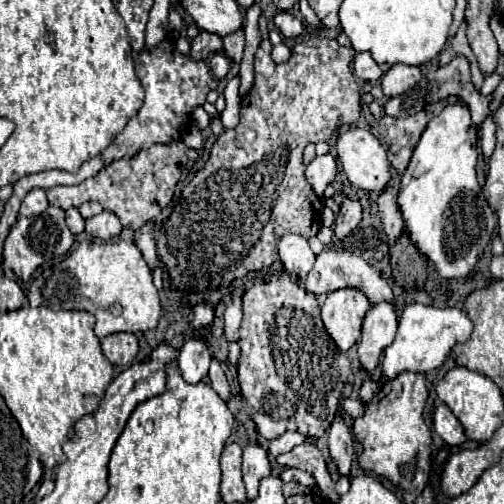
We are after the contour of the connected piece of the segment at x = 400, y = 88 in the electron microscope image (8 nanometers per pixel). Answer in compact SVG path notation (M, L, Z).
M395 64L391 66L383 78L381 78L381 86L383 86L383 94L387 98L391 96L399 96L405 90L409 90L411 86L415 86L421 80L421 70L417 66L407 66L407 64Z

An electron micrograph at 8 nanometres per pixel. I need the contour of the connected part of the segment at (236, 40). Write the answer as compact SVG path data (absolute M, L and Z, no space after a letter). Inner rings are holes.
M237 30L229 36L223 38L223 50L225 54L235 60L235 62L241 62L241 56L243 56L243 48L245 48L245 36L243 36L243 30Z

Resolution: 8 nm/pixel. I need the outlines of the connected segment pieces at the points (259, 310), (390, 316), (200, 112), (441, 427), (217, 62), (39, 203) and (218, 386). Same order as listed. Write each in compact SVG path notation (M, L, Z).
M289 272L273 274L265 282L255 282L243 298L243 324L241 324L241 358L239 358L239 386L243 396L243 410L251 416L261 430L265 440L281 436L285 430L299 430L307 438L319 438L331 426L339 398L343 394L343 370L341 356L337 356L337 346L329 338L317 298L303 288L303 284L293 282Z
M391 302L375 304L363 320L363 336L359 342L359 360L365 370L375 370L381 352L393 342L397 332L397 312Z
M199 106L199 108L195 108L195 112L191 114L191 120L193 120L193 124L199 128L199 130L205 130L209 124L211 124L211 118L209 118L209 114Z
M439 404L433 416L433 424L435 424L435 432L449 444L449 446L461 446L467 438L463 432L461 422L453 416L453 412L445 406Z
M213 54L213 56L209 58L209 68L211 68L211 72L213 72L217 78L223 78L223 76L227 74L227 70L229 70L229 60L227 60L223 54Z
M33 188L33 190L23 198L19 216L37 216L37 214L41 214L45 208L47 208L47 196L45 196L45 190Z
M213 358L211 362L211 368L209 368L209 378L211 378L211 386L213 390L223 398L223 400L229 400L229 384L227 384L227 378L221 370L221 362L217 358Z

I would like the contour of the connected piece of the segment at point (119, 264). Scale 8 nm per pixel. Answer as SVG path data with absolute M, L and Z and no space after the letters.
M85 238L75 244L75 248L65 256L63 262L53 266L53 274L41 282L33 280L27 292L27 300L31 306L47 306L51 310L85 310L97 318L95 334L97 338L105 338L115 332L145 332L157 326L159 320L159 294L153 286L151 270L147 268L139 248L127 240L99 240Z

